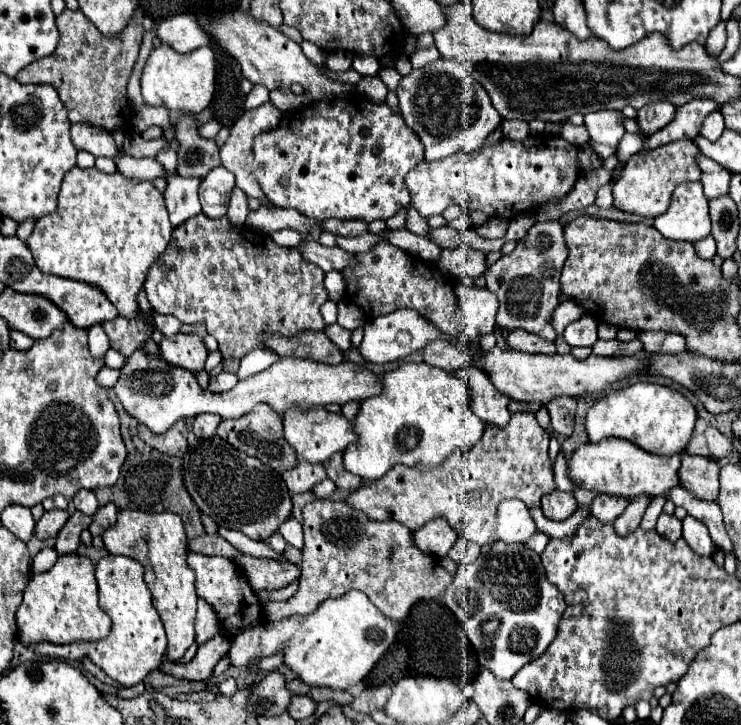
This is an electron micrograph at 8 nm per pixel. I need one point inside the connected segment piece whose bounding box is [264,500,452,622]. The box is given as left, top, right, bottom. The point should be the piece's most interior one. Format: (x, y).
(345, 550)

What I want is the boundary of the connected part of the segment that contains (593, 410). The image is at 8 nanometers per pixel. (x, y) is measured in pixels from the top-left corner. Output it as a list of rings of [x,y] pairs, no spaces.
[[[638,382],[620,390],[604,390],[600,398],[586,412],[586,432],[590,442],[602,438],[624,438],[652,454],[678,454],[686,448],[696,422],[696,408],[680,392],[660,386]]]

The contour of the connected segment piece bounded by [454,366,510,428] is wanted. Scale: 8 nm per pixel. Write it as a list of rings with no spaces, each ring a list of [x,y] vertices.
[[[476,366],[462,368],[454,372],[468,388],[468,400],[476,416],[480,416],[486,424],[494,424],[504,428],[510,420],[508,412],[508,402],[510,398],[502,392],[498,392],[492,384],[490,378]]]

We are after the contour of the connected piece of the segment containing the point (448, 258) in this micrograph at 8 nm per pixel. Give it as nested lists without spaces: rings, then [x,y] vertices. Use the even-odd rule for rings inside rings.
[[[464,242],[452,250],[442,250],[438,266],[452,276],[476,278],[486,270],[486,254]]]

